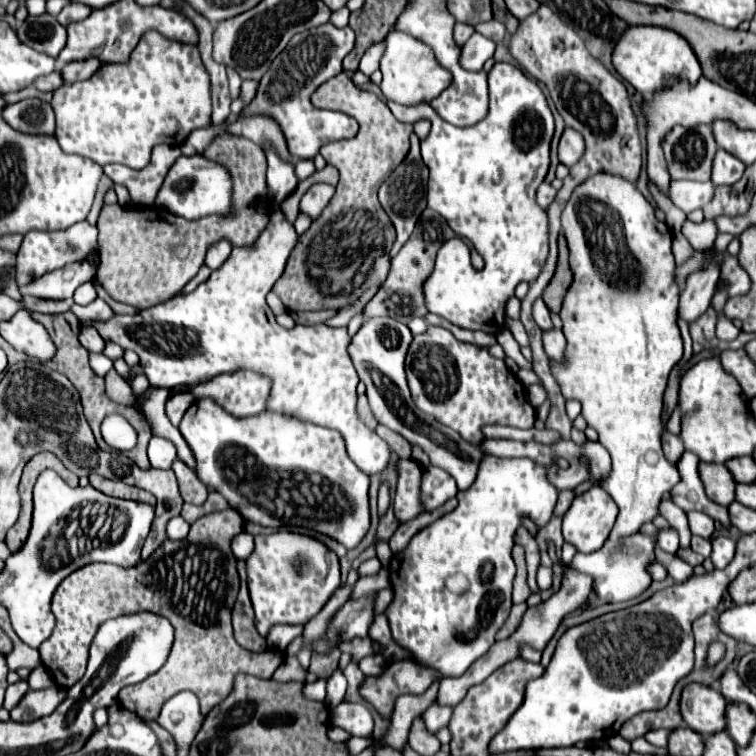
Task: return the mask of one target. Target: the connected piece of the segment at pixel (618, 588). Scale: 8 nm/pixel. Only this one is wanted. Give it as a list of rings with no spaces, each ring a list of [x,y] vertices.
[[[673,527],[657,529],[655,535],[633,533],[629,537],[623,537],[621,541],[607,539],[601,549],[589,553],[589,555],[575,553],[575,557],[567,565],[563,565],[563,569],[573,569],[573,571],[585,573],[593,579],[593,589],[583,603],[585,609],[593,609],[593,607],[599,607],[605,603],[619,603],[619,601],[627,601],[627,599],[641,595],[653,583],[647,567],[655,559],[655,547],[659,547],[667,553],[675,553],[679,549],[677,545],[679,545],[679,535]]]

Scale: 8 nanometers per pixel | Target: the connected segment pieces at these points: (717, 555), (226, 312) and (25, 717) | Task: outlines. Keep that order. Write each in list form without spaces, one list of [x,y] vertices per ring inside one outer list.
[[[713,537],[711,539],[711,545],[713,545],[713,553],[711,553],[711,559],[713,559],[713,565],[717,569],[723,569],[731,559],[733,559],[733,553],[735,553],[735,541],[731,537]]]
[[[277,203],[269,205],[269,223],[257,237],[257,241],[249,247],[233,247],[227,261],[211,273],[211,277],[201,283],[195,291],[187,295],[177,295],[165,303],[155,307],[143,309],[137,315],[115,315],[111,321],[97,321],[93,323],[105,341],[115,341],[123,349],[133,349],[139,359],[143,373],[147,369],[147,379],[153,387],[181,387],[181,385],[195,385],[197,381],[207,381],[209,371],[221,373],[235,373],[239,369],[249,369],[261,373],[271,379],[271,393],[267,399],[269,411],[291,415],[299,421],[315,423],[321,427],[329,427],[341,433],[345,441],[345,449],[349,459],[367,475],[375,475],[383,471],[389,463],[391,449],[377,437],[375,431],[367,429],[357,415],[357,383],[359,377],[349,361],[347,345],[351,341],[347,327],[329,327],[329,325],[295,325],[293,329],[285,329],[275,321],[275,315],[265,303],[265,295],[271,291],[273,283],[281,277],[287,257],[297,243],[297,233],[287,217],[279,209]]]
[[[51,685],[47,689],[33,691],[29,689],[21,701],[11,709],[11,719],[13,721],[35,721],[37,717],[45,717],[53,713],[61,701],[65,701],[67,691],[61,689],[59,685]]]

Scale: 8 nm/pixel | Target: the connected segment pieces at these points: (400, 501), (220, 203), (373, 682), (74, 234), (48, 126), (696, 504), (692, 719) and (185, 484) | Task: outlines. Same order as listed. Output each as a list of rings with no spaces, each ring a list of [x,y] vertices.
[[[413,459],[397,461],[397,493],[393,511],[399,521],[413,519],[423,511],[421,507],[421,477],[423,467]]]
[[[181,155],[173,167],[169,169],[157,199],[157,205],[169,209],[173,215],[185,217],[185,219],[201,219],[207,215],[229,215],[231,213],[231,179],[227,169],[223,169],[221,165],[209,161],[209,159],[201,159],[201,155],[197,157],[185,157]]]
[[[413,659],[389,661],[381,675],[365,677],[359,695],[373,705],[381,717],[391,719],[399,695],[421,695],[437,677],[441,677],[439,671],[421,667]]]
[[[81,221],[81,223],[75,223],[71,225],[69,229],[65,231],[33,231],[33,233],[27,233],[25,239],[23,239],[23,245],[17,253],[17,285],[27,285],[31,283],[31,279],[37,279],[53,269],[61,269],[65,267],[65,263],[73,263],[73,261],[81,261],[87,257],[87,253],[91,249],[95,249],[95,243],[97,243],[97,231],[93,229],[93,225],[89,225],[87,221]]]
[[[23,99],[19,103],[7,105],[1,115],[5,121],[21,133],[33,135],[53,135],[55,133],[55,115],[47,101],[41,99]]]
[[[689,451],[683,453],[683,457],[677,463],[681,483],[677,483],[671,489],[671,501],[677,507],[681,507],[685,513],[703,511],[709,517],[713,517],[715,521],[721,521],[729,529],[731,525],[729,525],[729,517],[727,517],[727,507],[717,505],[715,501],[707,499],[701,479],[699,479],[699,473],[697,473],[697,463],[699,463],[697,455],[693,455]]]
[[[701,683],[685,685],[681,693],[681,717],[687,727],[701,735],[725,729],[725,697]]]
[[[175,459],[171,469],[175,471],[177,475],[177,481],[179,481],[179,491],[181,491],[181,497],[185,503],[191,503],[191,505],[203,505],[209,491],[207,487],[197,479],[195,471],[191,467],[187,467],[181,459]]]

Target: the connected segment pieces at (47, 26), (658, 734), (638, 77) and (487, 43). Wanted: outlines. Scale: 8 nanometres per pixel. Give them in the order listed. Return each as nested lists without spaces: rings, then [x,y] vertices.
[[[45,13],[45,17],[39,17],[39,19],[29,17],[17,29],[19,41],[39,53],[47,53],[49,57],[57,57],[59,51],[65,47],[67,31],[59,21],[55,21],[55,17],[49,17],[49,13]]]
[[[657,729],[657,731],[649,731],[649,733],[645,733],[643,737],[645,737],[651,745],[655,745],[655,747],[665,747],[665,745],[667,745],[667,735],[669,735],[669,731],[665,731],[665,729]]]
[[[653,25],[627,27],[627,31],[613,47],[613,67],[643,97],[649,97],[663,85],[675,85],[679,79],[689,79],[691,83],[697,83],[697,79],[701,77],[701,65],[689,43],[675,31]]]
[[[473,33],[465,45],[461,47],[461,57],[459,63],[463,69],[467,71],[481,71],[483,63],[487,59],[491,59],[495,53],[495,43],[487,37],[483,37],[481,33]]]

